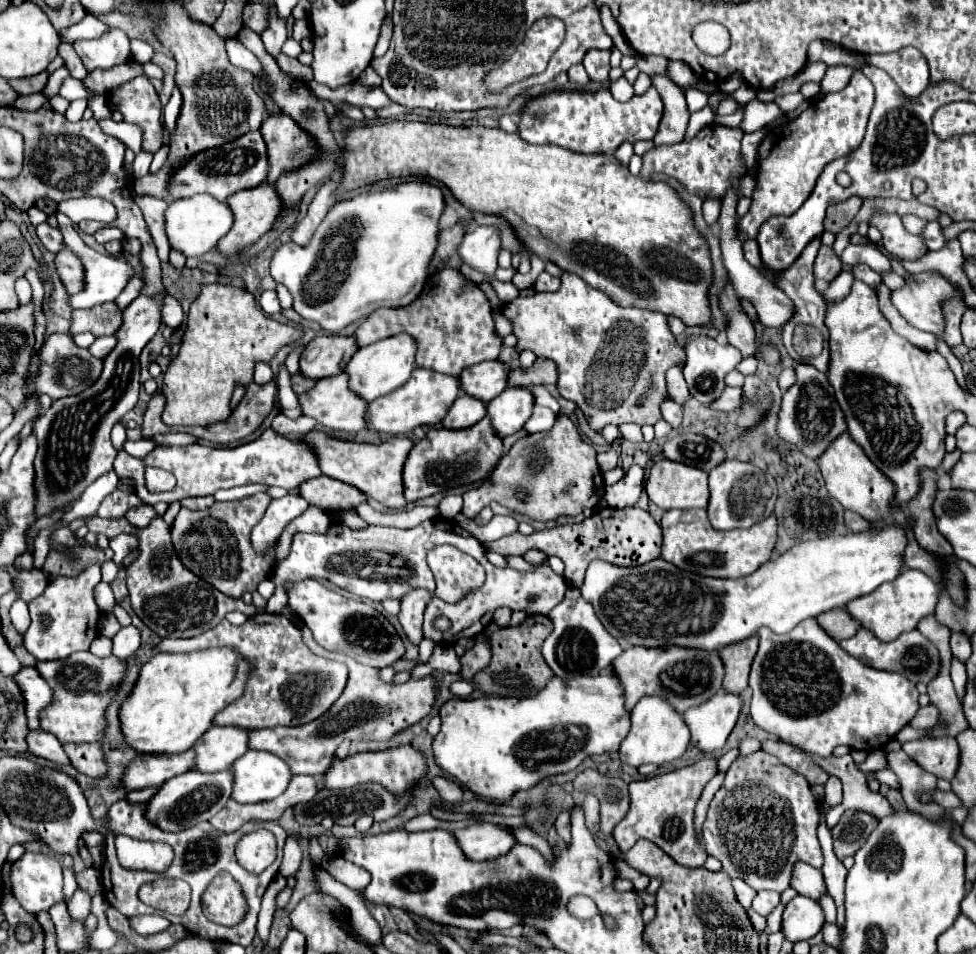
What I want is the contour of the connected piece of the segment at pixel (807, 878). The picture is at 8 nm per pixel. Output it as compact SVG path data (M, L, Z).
M807 864L795 866L795 874L791 878L791 886L799 894L809 896L809 898L821 898L827 892L821 870L815 870L815 868L807 866Z

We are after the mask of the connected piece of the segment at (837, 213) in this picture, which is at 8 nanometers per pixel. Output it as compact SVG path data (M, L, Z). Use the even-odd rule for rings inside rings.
M851 196L851 198L847 198L845 202L841 202L841 204L837 204L837 206L831 206L831 208L827 210L825 230L837 234L841 228L845 228L845 226L855 218L855 214L859 212L861 204L863 204L863 198Z

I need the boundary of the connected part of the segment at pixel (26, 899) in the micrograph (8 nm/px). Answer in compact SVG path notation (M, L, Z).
M23 854L11 864L11 884L15 898L31 914L49 910L53 904L65 900L61 866L53 856Z

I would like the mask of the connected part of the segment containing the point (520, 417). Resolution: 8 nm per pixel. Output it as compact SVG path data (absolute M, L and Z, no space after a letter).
M507 386L491 404L487 404L489 418L493 420L495 432L503 438L515 434L531 418L535 398L531 388Z

